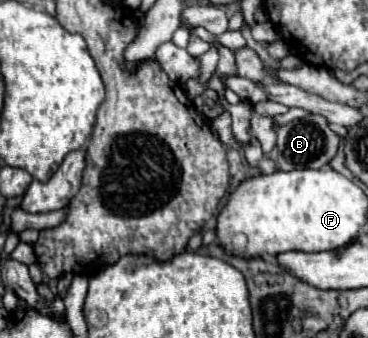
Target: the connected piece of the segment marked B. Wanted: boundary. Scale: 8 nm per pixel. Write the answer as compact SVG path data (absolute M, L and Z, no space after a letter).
M309 114L301 120L293 120L277 130L277 168L295 170L295 168L325 168L335 158L339 148L339 134L329 128L329 122L319 114Z

